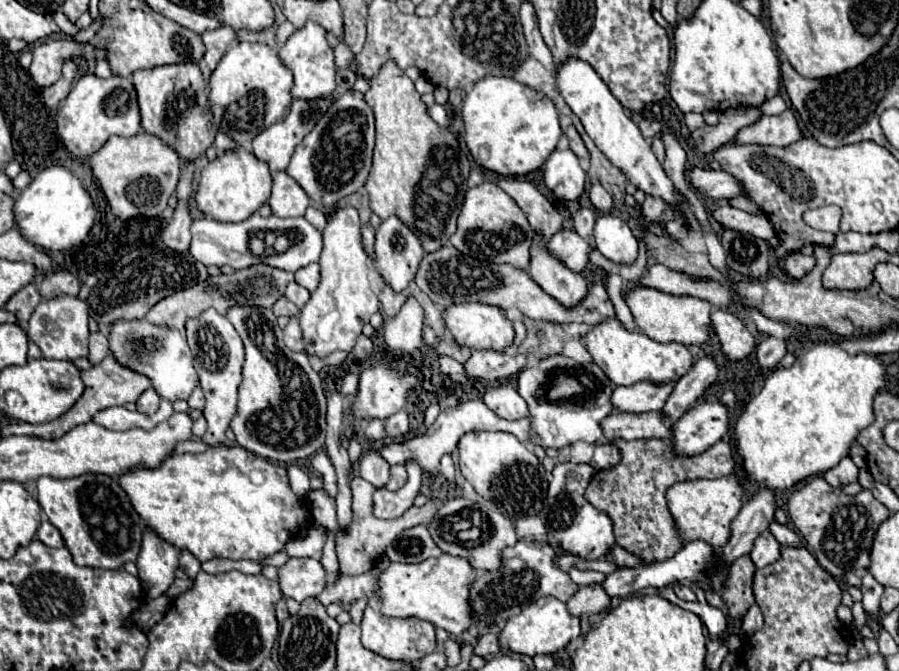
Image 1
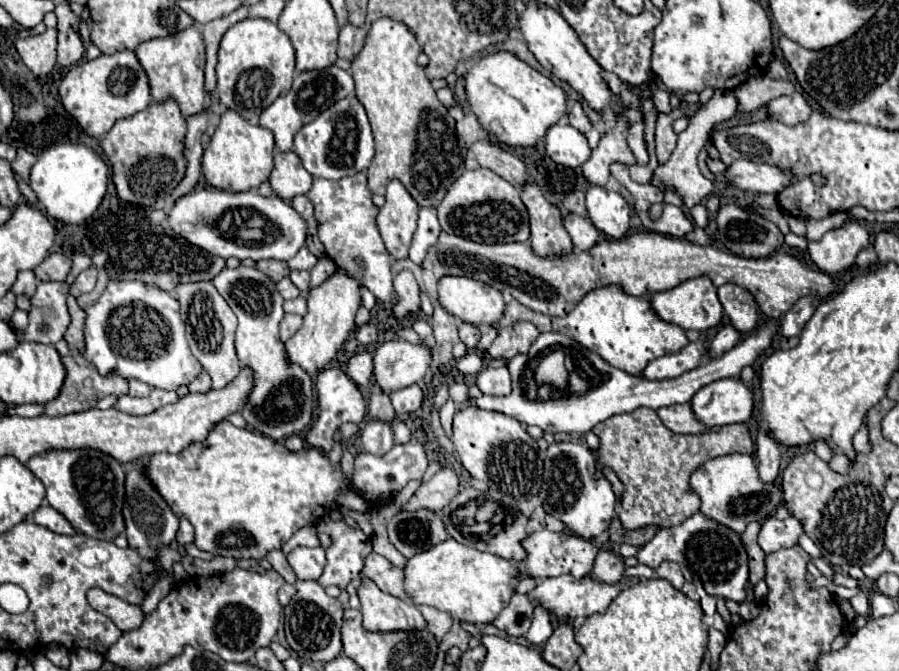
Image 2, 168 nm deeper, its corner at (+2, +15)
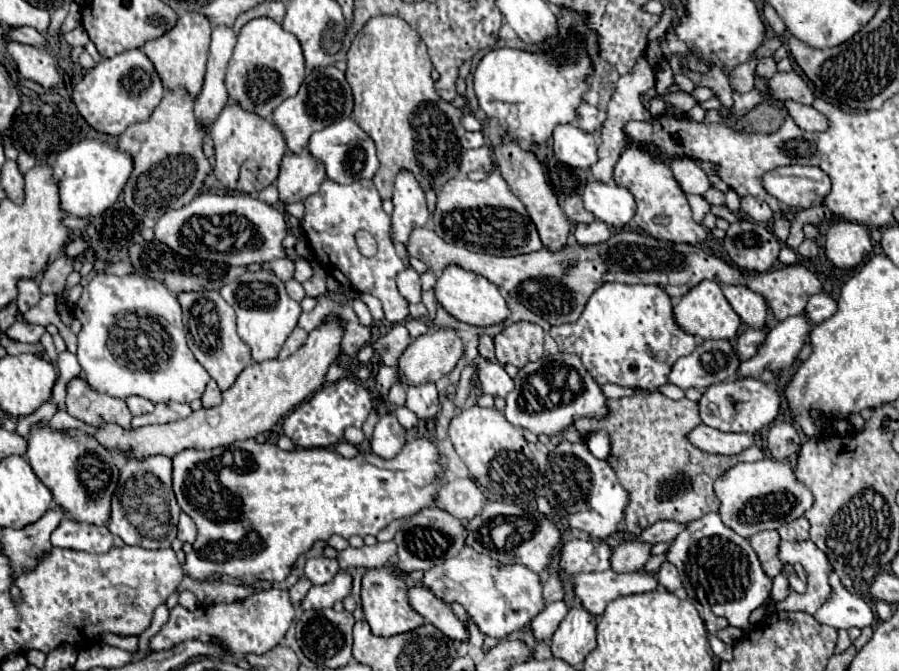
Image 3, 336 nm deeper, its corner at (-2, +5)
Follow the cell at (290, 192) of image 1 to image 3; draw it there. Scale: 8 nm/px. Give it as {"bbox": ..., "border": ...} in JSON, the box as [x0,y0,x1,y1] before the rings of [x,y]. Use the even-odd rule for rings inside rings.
{"bbox":[277,150,327,204],"border":[[[287,150],[277,178],[279,198],[285,204],[303,202],[307,196],[319,190],[325,178],[327,176],[323,164],[317,158],[313,158],[307,150],[303,154],[291,154]]]}

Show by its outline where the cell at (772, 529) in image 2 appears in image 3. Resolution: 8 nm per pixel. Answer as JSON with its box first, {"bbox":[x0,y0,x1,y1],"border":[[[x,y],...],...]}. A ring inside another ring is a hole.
{"bbox":[777,542,833,614],"border":[[[781,542],[779,558],[785,564],[801,564],[807,572],[807,592],[789,594],[785,600],[777,602],[777,610],[801,610],[813,614],[825,598],[831,594],[829,574],[833,572],[827,556],[811,542]]]}

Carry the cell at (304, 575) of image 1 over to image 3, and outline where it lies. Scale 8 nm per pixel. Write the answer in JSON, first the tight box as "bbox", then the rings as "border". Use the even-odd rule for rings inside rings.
{"bbox":[305,556,339,584],"border":[[[327,556],[309,558],[305,564],[305,576],[313,584],[327,584],[327,582],[331,582],[331,578],[335,578],[337,572],[339,572],[337,560],[331,560]]]}

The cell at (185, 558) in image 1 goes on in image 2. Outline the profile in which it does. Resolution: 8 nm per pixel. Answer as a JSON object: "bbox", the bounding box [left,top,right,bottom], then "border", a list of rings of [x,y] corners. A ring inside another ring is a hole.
{"bbox":[177,518,193,546],"border":[[[181,518],[179,520],[179,532],[177,532],[177,542],[181,544],[181,546],[187,546],[187,544],[193,544],[193,526],[185,520],[185,518]]]}

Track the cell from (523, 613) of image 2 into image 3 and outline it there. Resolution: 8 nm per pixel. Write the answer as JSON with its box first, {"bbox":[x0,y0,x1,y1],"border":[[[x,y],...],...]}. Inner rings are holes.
{"bbox":[543,570,565,604],"border":[[[555,570],[549,572],[549,578],[543,586],[543,596],[545,596],[545,602],[551,604],[551,602],[557,602],[557,600],[563,600],[565,596],[565,588],[563,588],[563,582],[559,578],[559,574]]]}

